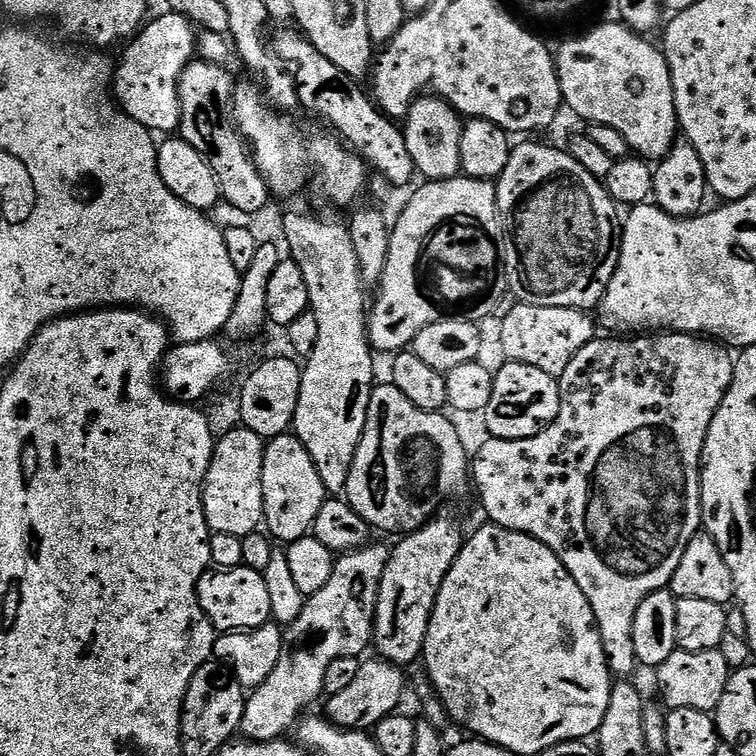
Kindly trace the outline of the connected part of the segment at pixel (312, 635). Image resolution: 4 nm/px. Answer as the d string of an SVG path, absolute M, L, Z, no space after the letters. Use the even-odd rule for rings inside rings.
M369 543L355 552L343 553L336 560L334 570L330 574L330 582L322 586L313 596L307 597L302 614L293 624L287 625L284 633L284 653L278 658L278 666L270 670L270 678L262 682L262 686L251 689L244 702L244 717L240 723L240 732L251 741L279 740L289 735L288 731L297 727L304 712L316 699L324 696L326 682L326 666L334 662L334 658L347 656L363 657L364 651L369 651L372 639L372 623L378 602L378 590L382 582L384 567L390 555L389 545Z

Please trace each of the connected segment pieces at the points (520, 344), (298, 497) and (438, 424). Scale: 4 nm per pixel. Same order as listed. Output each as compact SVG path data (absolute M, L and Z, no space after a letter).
M518 302L506 316L501 317L498 343L507 361L536 366L538 370L559 378L578 350L582 350L597 335L595 319L589 316L591 315L581 308L544 307Z
M295 434L271 437L265 443L262 458L264 524L271 539L291 542L309 535L325 499L322 478L318 478L318 470L314 470L314 462L310 454L306 454L306 446L302 446L300 439Z
M380 382L373 387L370 394L370 410L366 418L366 430L362 430L362 438L358 442L358 450L354 454L354 462L350 466L350 478L346 489L346 499L350 507L362 517L373 529L381 528L384 532L396 532L395 534L407 534L418 530L423 524L427 524L433 516L441 511L440 504L447 502L451 496L456 496L464 487L470 484L470 452L464 449L464 444L460 441L460 432L447 420L444 412L427 412L418 410L402 390L398 390L391 382Z

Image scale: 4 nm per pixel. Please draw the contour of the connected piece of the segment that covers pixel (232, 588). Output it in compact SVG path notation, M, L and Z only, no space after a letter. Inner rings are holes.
M246 567L209 570L198 582L196 597L217 633L249 632L272 620L270 593L263 572Z

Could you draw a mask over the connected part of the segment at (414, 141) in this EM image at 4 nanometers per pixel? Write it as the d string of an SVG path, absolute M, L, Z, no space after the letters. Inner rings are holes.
M425 94L410 106L407 116L402 121L406 147L414 162L417 173L425 181L449 180L461 175L460 155L462 154L462 130L464 124L459 112L441 100L438 96Z

